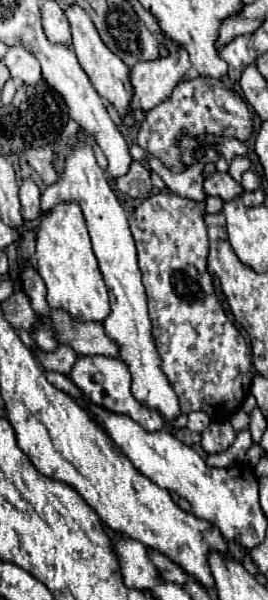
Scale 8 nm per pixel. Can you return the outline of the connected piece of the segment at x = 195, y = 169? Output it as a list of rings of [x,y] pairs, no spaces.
[[[132,145],[130,147],[130,155],[136,159],[136,161],[146,161],[148,167],[166,183],[166,187],[176,193],[176,195],[184,195],[186,199],[192,199],[192,201],[204,201],[206,195],[204,195],[204,177],[202,177],[202,169],[205,165],[212,160],[218,159],[217,148],[211,147],[205,150],[202,158],[188,167],[184,173],[180,175],[174,175],[170,173],[158,159],[146,159],[144,151],[138,147],[138,145]]]

